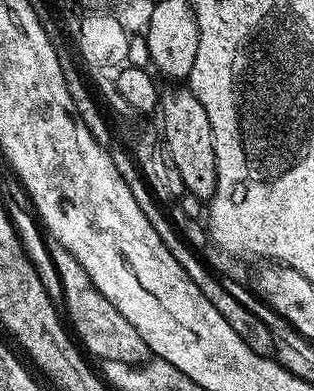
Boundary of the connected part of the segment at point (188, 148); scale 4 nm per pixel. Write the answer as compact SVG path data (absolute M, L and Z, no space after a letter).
M170 84L160 94L160 115L162 114L162 134L166 151L172 156L176 168L180 172L180 180L187 194L208 200L216 192L216 152L212 124L208 124L208 112L204 112L204 104L196 100L189 85Z

